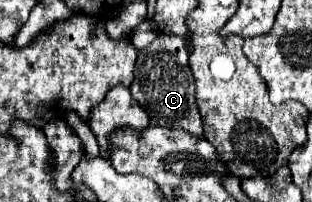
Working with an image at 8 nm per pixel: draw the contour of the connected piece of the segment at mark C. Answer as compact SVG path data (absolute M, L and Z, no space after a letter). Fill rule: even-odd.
M158 35L152 45L138 51L130 93L150 115L152 125L184 129L202 137L202 121L194 99L194 77L188 67L188 45L184 39L176 35Z

